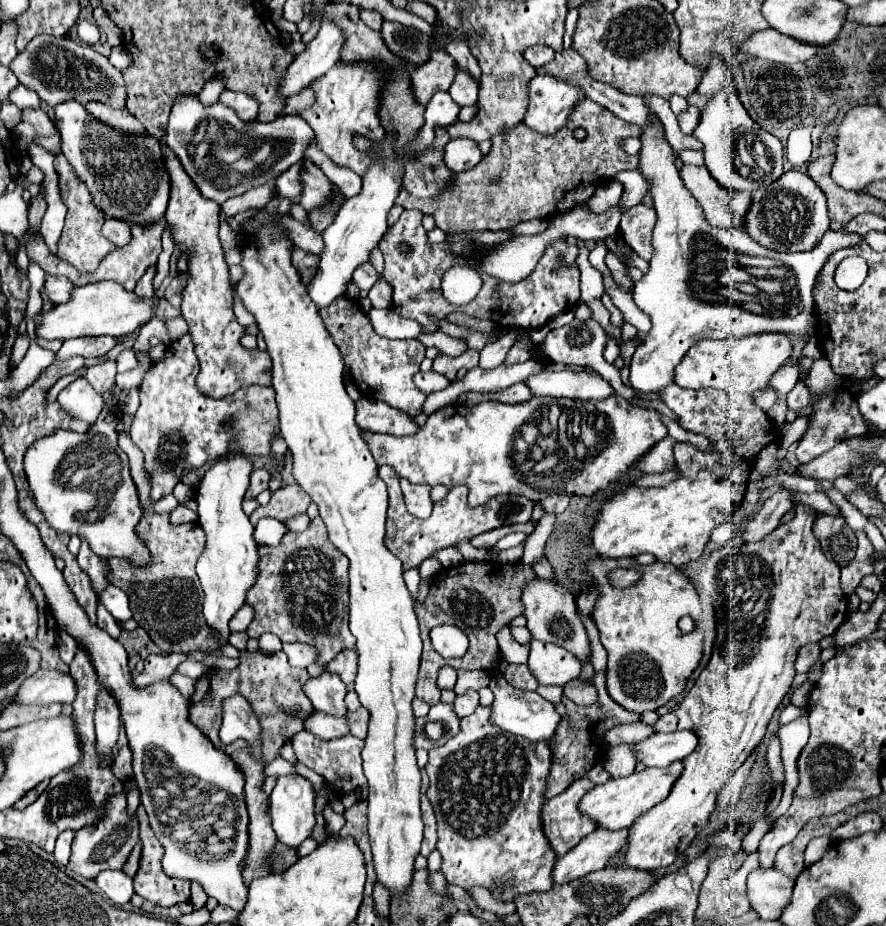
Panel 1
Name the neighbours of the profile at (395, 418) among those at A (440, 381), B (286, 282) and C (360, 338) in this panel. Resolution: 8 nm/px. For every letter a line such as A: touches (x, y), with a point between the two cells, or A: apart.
A: apart
B: touches (354, 418)
C: touches (389, 405)

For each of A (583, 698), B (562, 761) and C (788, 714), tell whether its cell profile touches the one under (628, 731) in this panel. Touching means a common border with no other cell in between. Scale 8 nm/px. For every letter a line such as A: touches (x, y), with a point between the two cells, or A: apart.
A: apart
B: touches (615, 728)
C: apart

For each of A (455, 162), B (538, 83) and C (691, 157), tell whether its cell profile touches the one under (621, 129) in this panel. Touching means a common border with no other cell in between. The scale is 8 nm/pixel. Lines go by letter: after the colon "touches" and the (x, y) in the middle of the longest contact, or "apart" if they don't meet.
A: touches (472, 167)
B: touches (559, 128)
C: apart

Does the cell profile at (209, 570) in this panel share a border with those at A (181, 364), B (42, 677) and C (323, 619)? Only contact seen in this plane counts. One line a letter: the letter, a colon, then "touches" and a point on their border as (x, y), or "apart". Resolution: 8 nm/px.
A: touches (230, 453)
B: apart
C: touches (256, 572)

